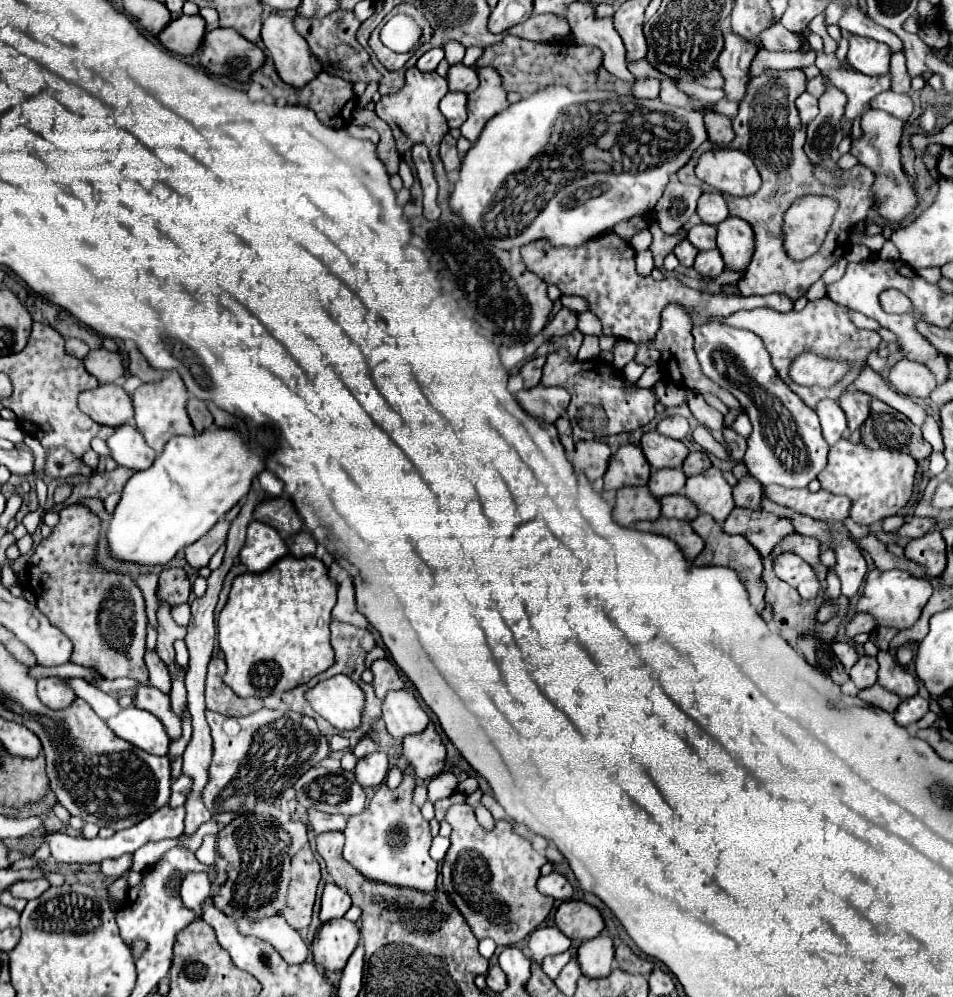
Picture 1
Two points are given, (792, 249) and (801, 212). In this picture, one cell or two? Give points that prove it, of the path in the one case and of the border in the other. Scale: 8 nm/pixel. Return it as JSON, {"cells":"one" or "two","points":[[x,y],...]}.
{"cells":"one","points":[[801,231]]}

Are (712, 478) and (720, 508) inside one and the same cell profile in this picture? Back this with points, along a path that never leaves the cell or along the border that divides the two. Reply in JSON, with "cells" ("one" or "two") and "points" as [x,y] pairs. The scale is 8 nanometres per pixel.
{"cells":"one","points":[[722,492]]}

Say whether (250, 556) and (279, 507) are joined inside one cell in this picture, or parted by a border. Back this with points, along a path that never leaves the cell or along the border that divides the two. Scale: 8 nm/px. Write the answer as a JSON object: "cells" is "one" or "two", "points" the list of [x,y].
{"cells":"two","points":[[252,520],[263,522],[265,523],[265,525],[270,525],[271,527],[273,527],[273,529],[276,529],[284,537]]}

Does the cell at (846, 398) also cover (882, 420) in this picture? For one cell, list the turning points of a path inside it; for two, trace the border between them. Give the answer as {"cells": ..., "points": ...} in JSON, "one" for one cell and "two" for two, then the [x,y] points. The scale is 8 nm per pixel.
{"cells":"two","points":[[860,429],[863,426],[863,423],[865,423],[865,421],[869,418],[870,404],[872,398]]}

